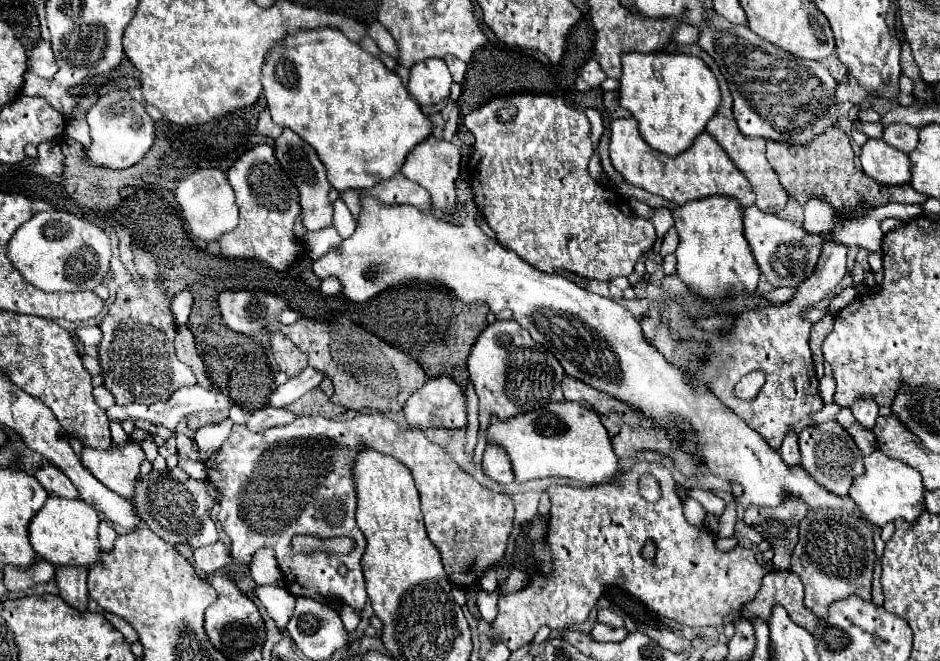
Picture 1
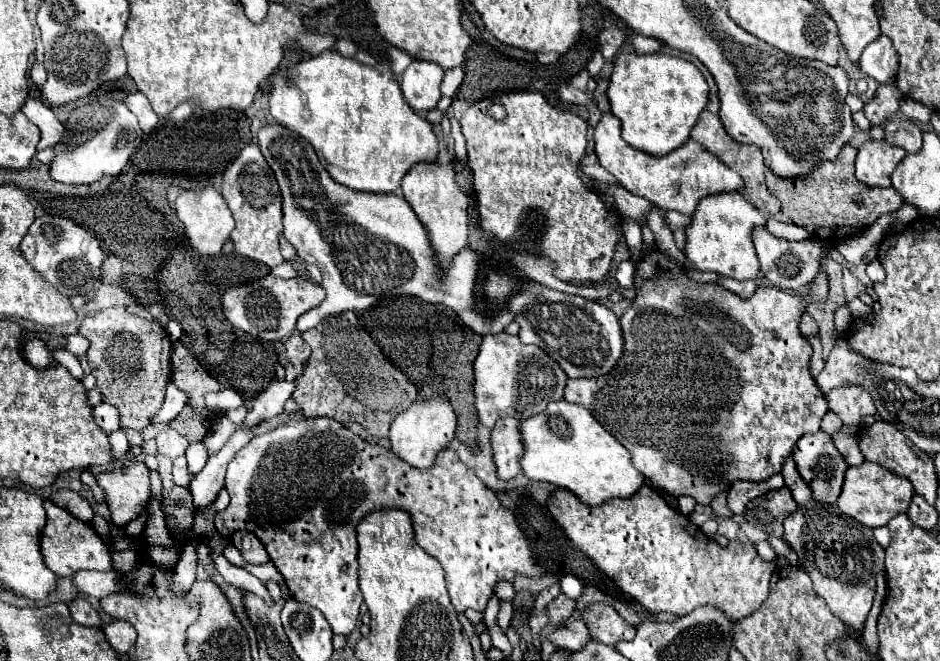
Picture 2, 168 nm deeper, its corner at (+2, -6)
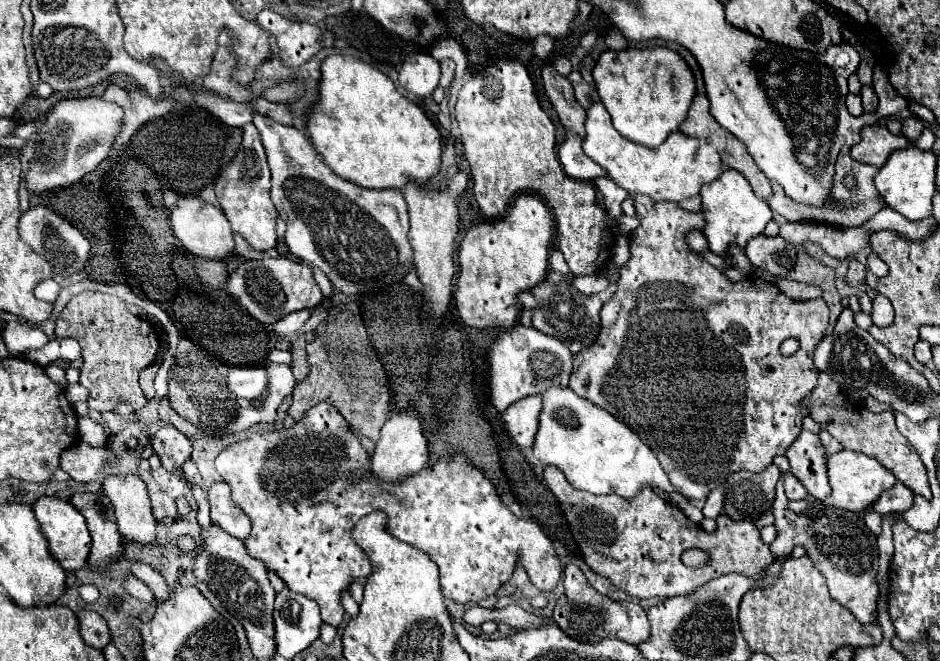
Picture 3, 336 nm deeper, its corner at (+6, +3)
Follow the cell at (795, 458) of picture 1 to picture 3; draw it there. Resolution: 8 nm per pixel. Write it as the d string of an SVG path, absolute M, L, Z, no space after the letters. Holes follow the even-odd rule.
M788 472L786 474L786 480L784 480L784 488L786 488L786 496L788 496L788 500L802 500L802 498L806 498L808 496L808 492L806 492L806 488Z

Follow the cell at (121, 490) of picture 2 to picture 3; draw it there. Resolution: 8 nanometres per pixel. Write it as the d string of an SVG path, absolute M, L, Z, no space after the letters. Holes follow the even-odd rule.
M106 476L102 492L114 506L122 536L152 546L156 542L156 520L152 516L146 484L138 476Z

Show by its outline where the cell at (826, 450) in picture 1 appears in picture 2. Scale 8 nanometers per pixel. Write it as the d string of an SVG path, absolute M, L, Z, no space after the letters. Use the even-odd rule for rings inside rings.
M818 431L814 435L804 435L798 443L796 449L792 453L796 465L798 465L798 473L804 477L804 481L808 483L808 487L812 489L812 497L816 501L826 501L826 503L834 503L840 495L842 483L844 483L844 473L848 469L846 459L840 455L840 451L834 447L834 441L828 433Z

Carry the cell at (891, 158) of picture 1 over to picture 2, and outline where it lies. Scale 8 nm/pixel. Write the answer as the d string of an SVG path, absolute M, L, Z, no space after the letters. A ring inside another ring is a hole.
M866 141L856 155L856 179L872 187L892 187L892 171L906 151L886 141Z

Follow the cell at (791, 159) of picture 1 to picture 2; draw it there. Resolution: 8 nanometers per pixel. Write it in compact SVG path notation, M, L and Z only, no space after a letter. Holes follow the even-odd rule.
M846 143L834 161L822 161L820 165L816 165L816 169L812 173L808 173L808 177L778 177L770 169L766 169L766 183L768 183L768 189L782 201L782 213L792 223L804 225L806 229L810 229L814 233L814 237L824 239L824 241L844 239L848 235L862 231L862 227L870 227L884 213L896 211L904 205L904 199L900 197L900 193L896 193L896 189L892 189L892 187L876 189L876 187L868 187L868 185L856 181L854 157L856 157L856 149L850 143Z

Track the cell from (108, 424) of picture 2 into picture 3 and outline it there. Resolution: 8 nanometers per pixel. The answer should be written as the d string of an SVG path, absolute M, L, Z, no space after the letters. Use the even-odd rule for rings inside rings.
M70 384L66 386L64 390L64 396L68 398L68 402L80 402L80 400L88 400L88 394L86 394L86 388L82 384Z

